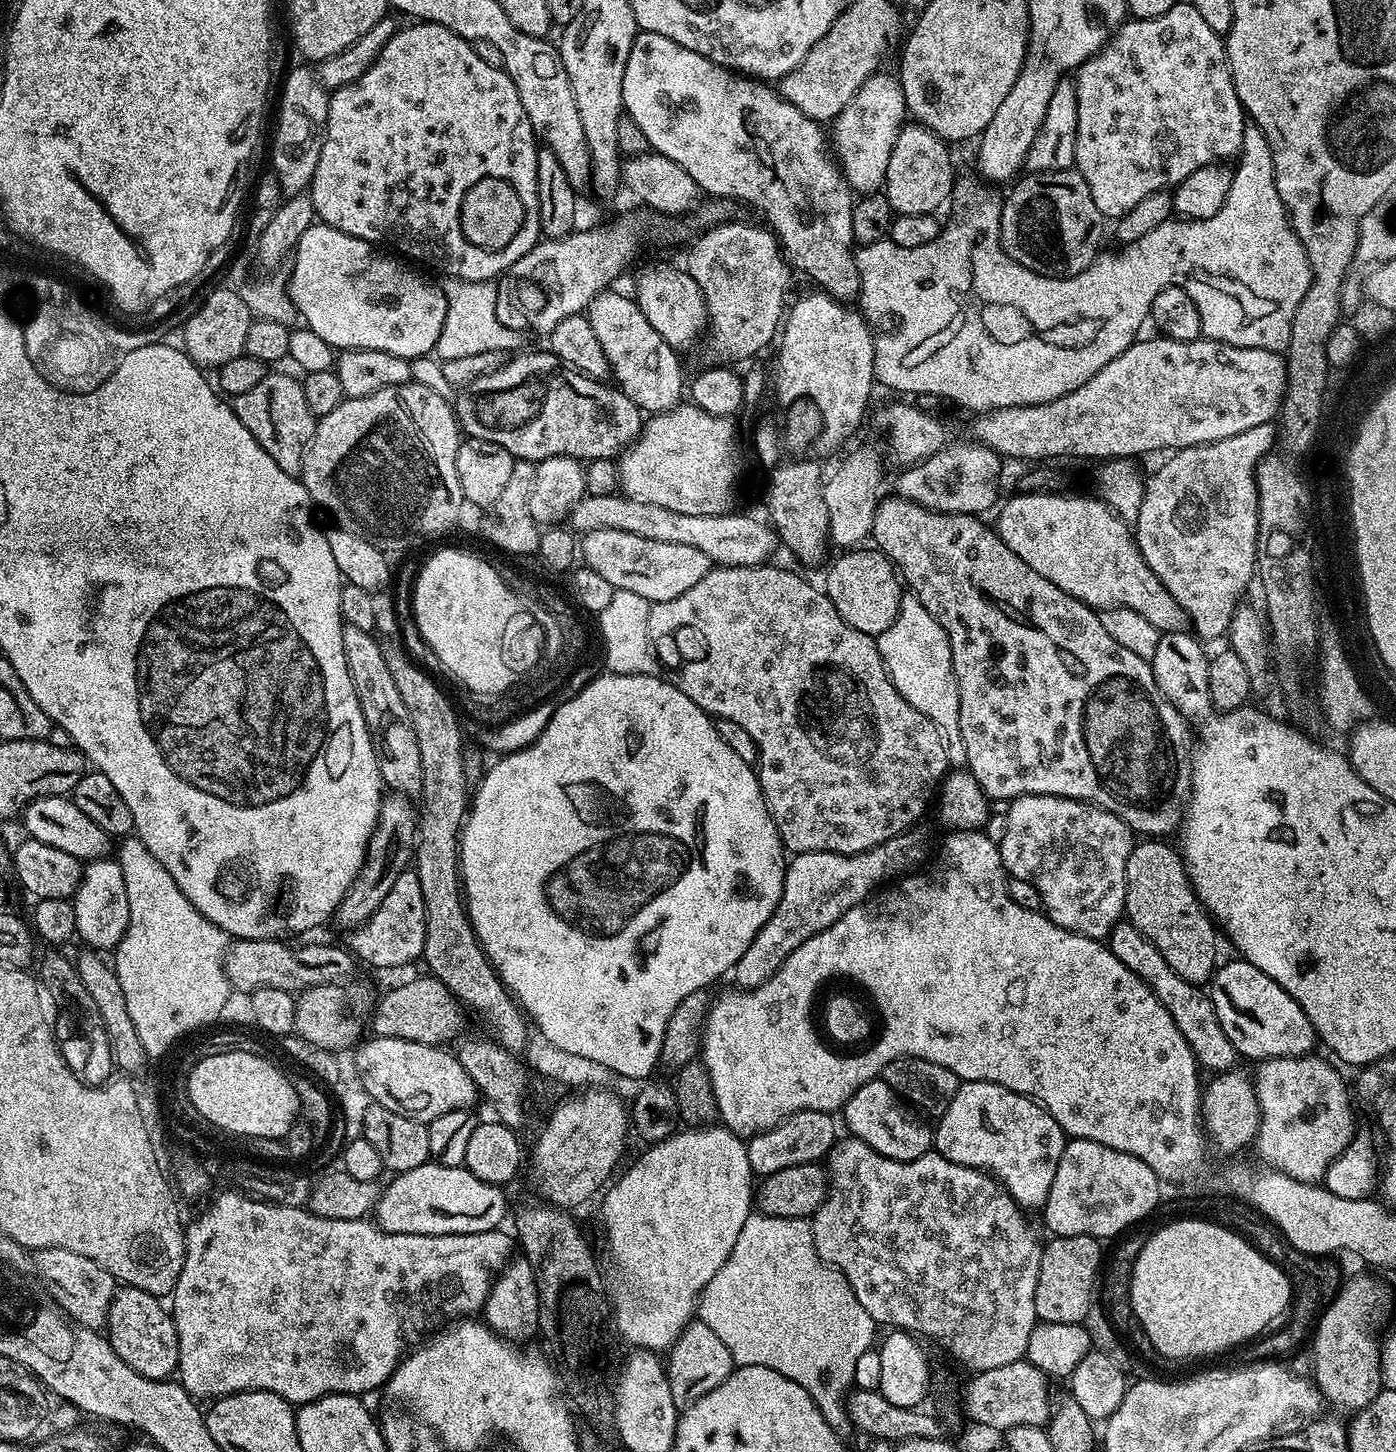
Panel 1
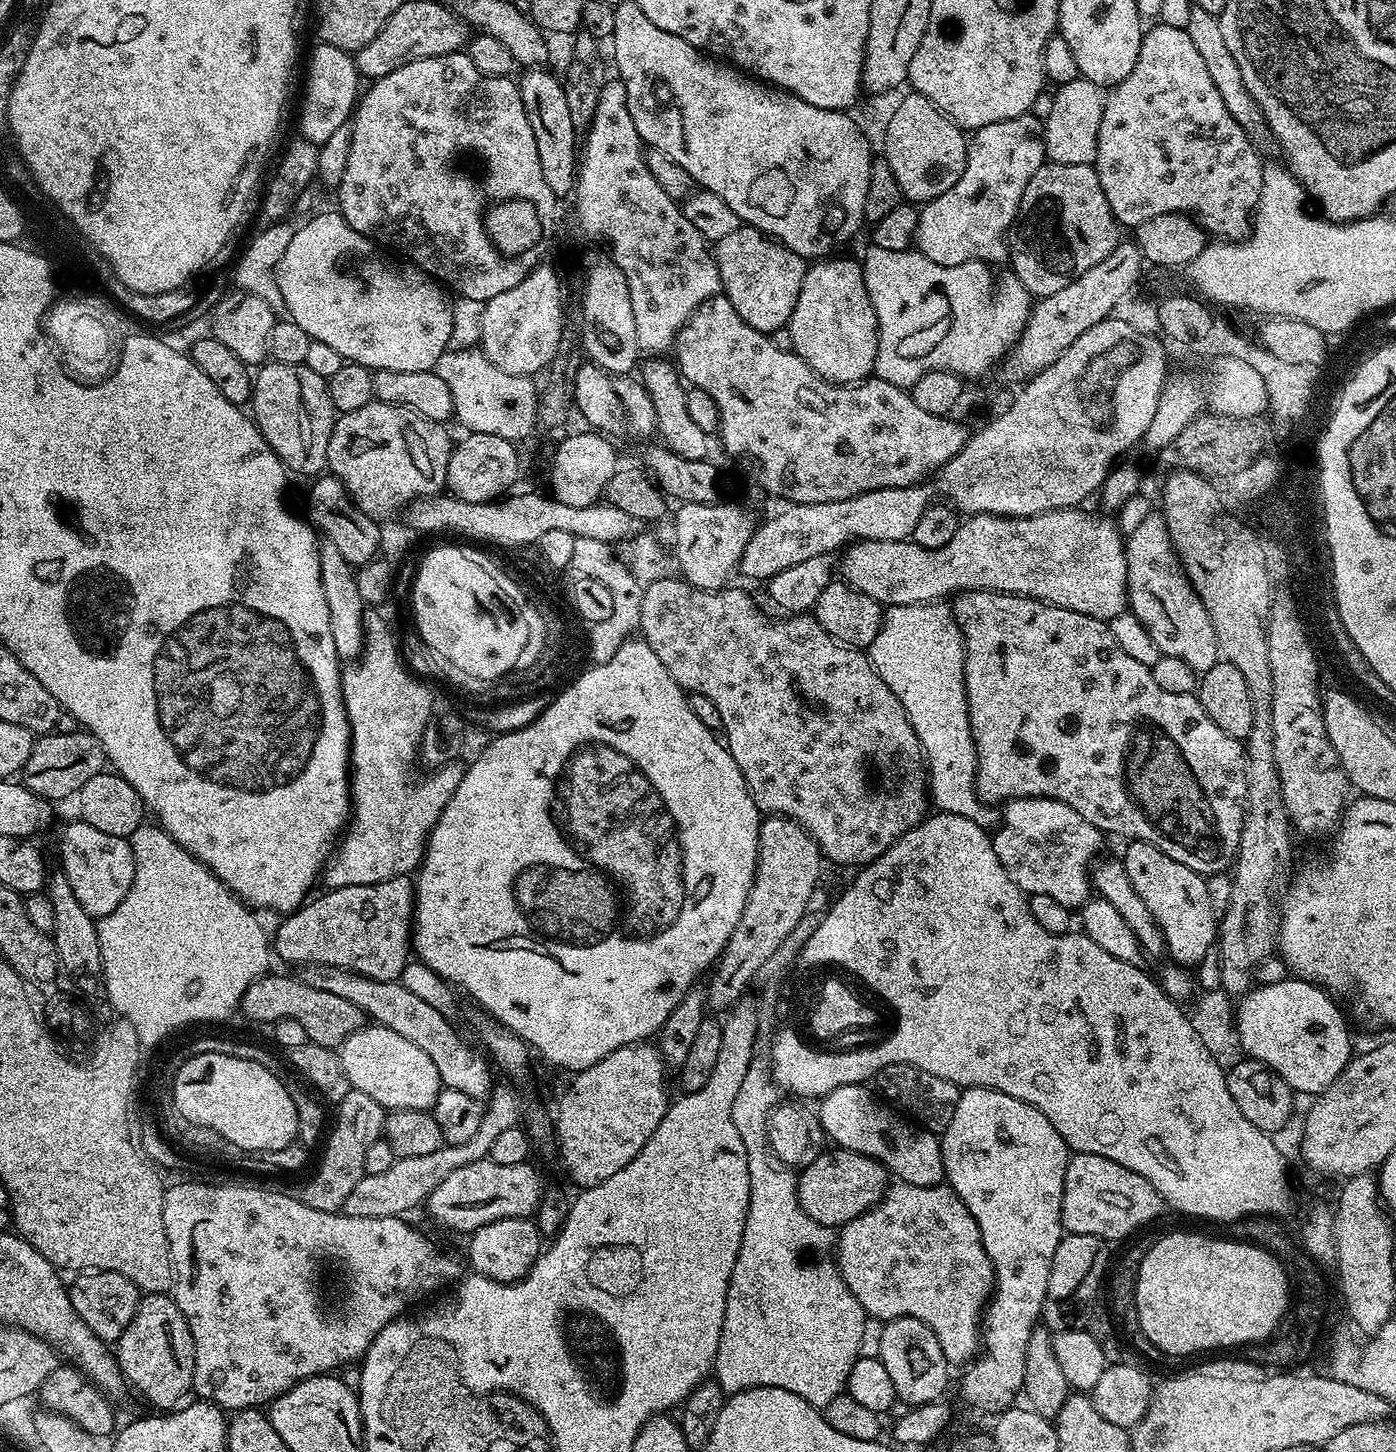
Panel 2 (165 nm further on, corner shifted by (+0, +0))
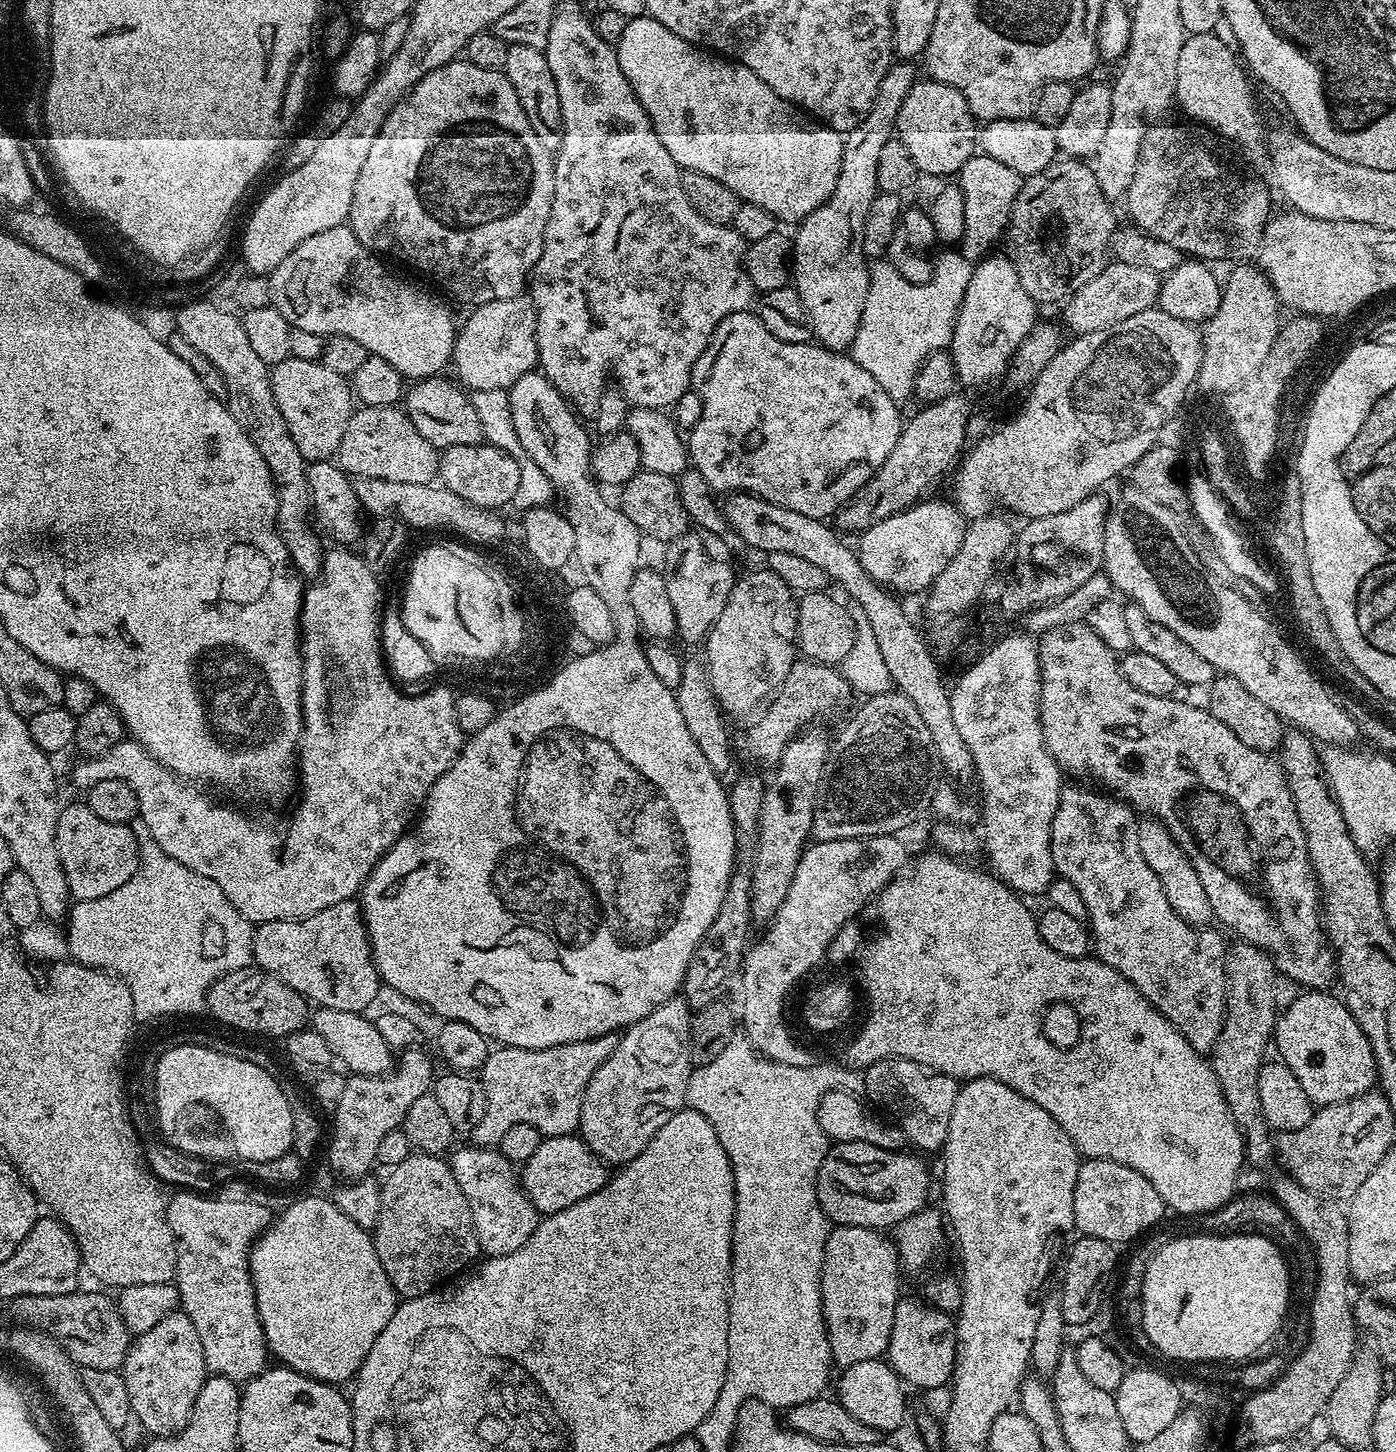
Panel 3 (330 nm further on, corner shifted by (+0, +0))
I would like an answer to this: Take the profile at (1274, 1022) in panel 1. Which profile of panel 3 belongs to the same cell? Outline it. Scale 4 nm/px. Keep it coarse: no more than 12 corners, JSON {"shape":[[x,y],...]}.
{"shape":[[1304,990],[1274,1052],[1313,1105],[1373,1091],[1376,1059],[1343,999]]}

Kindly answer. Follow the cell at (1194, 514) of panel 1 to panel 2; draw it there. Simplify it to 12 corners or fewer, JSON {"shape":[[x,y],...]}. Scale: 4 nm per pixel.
{"shape":[[1163,515],[1127,533],[1128,608],[1197,674],[1218,638]]}

